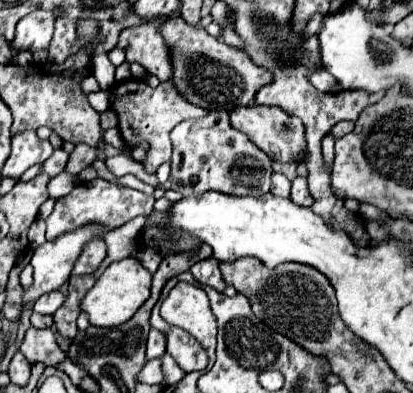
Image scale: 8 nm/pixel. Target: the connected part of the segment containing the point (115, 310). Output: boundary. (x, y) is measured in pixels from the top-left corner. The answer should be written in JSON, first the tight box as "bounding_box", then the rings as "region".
{"bounding_box":[80,257,152,327],"region":[[[124,257],[120,261],[112,261],[98,277],[94,287],[86,293],[86,297],[80,303],[80,309],[88,313],[92,325],[118,327],[128,319],[132,319],[132,315],[148,301],[150,281],[152,273],[136,257]]]}

